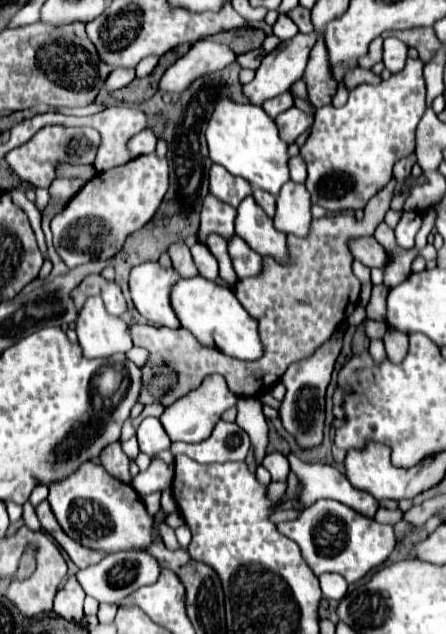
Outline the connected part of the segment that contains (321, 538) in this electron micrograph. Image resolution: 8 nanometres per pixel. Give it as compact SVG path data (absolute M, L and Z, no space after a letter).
M325 499L317 501L313 507L303 509L297 521L293 521L293 523L281 523L279 531L285 537L293 539L301 547L301 553L303 553L305 561L309 563L309 567L311 567L316 576L334 571L335 569L335 573L342 575L348 584L359 581L370 570L379 567L389 557L389 553L395 549L395 543L397 543L391 525L381 525L375 519L363 517L363 515L355 513L353 509L337 503L337 501L325 501Z

